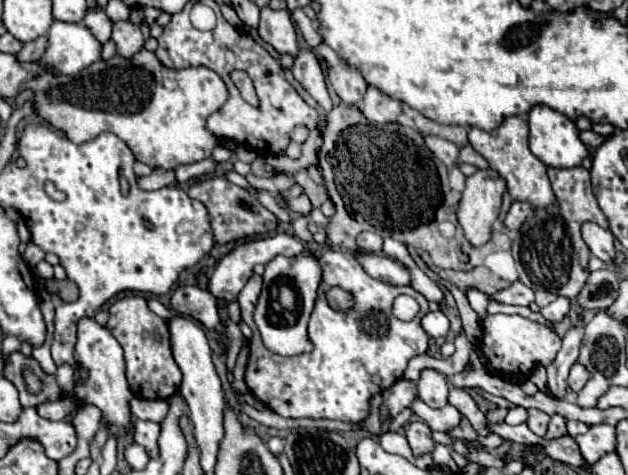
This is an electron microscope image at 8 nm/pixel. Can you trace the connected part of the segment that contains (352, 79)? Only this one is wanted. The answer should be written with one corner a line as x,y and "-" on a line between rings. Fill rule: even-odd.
327,44
317,46
315,54
325,60
329,80
341,100
345,104
357,104
367,90
367,82
363,82
359,70
351,70
351,66
347,66
347,62
343,62
343,58
339,58
339,54
335,54

